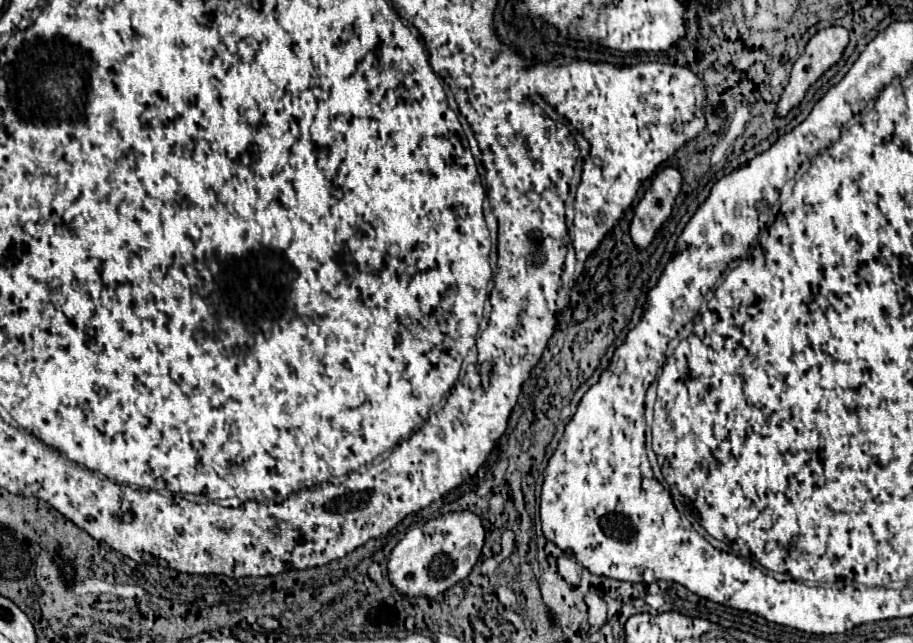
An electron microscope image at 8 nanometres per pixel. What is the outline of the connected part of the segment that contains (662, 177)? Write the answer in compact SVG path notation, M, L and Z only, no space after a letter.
M664 168L654 176L644 198L634 208L630 224L630 238L638 250L646 250L660 226L670 218L680 184L682 176L676 168Z

